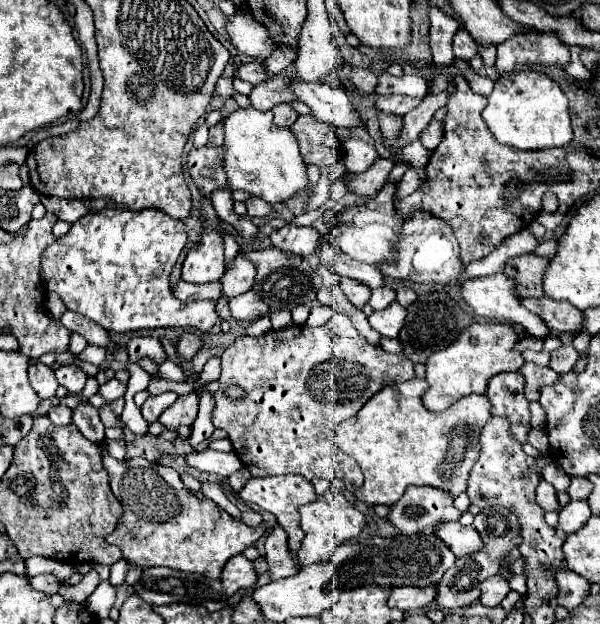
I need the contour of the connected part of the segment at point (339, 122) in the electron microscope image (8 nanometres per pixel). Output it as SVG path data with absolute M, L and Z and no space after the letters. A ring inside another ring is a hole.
M338 78L326 80L324 84L294 80L292 82L292 90L300 98L300 102L304 102L304 104L308 104L312 108L312 114L318 120L322 120L322 122L326 122L330 126L336 126L336 128L358 128L358 126L366 126L366 124L362 124L362 116L352 108L352 102L350 102L350 98L346 94L346 88L342 86L342 82Z

